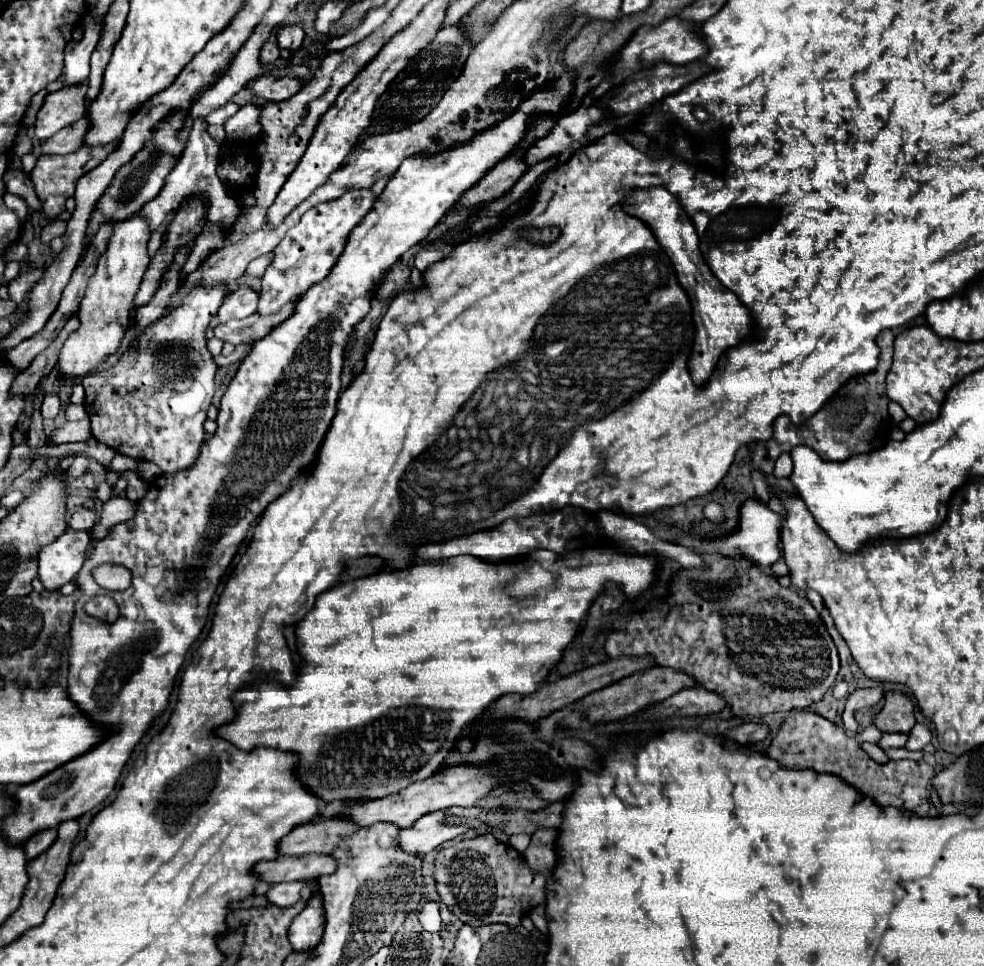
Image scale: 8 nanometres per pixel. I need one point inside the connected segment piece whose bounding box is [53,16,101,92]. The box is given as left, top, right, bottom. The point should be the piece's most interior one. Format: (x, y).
(77, 55)

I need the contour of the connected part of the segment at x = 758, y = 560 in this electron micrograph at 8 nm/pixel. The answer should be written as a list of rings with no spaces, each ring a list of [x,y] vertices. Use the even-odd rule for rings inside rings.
[[[747,500],[741,508],[741,526],[737,532],[733,532],[725,538],[719,538],[719,540],[711,540],[711,542],[685,536],[685,538],[681,538],[681,544],[687,548],[693,548],[697,552],[721,552],[731,558],[745,556],[759,566],[771,566],[773,562],[779,560],[779,546],[777,546],[779,526],[781,526],[781,518],[777,514],[773,514],[765,504],[761,504],[759,500]]]

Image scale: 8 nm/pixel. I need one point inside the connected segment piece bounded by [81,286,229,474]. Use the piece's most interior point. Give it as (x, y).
(151, 404)

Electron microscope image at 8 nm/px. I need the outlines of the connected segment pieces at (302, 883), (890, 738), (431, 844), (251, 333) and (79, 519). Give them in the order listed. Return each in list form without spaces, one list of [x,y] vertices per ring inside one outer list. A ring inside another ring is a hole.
[[[315,879],[300,880],[294,882],[283,882],[278,884],[271,884],[271,888],[265,892],[265,898],[271,900],[271,904],[277,906],[293,906],[301,896],[301,888],[309,886],[314,892],[319,890],[318,883]]]
[[[883,734],[879,746],[883,750],[887,750],[887,748],[903,748],[905,742],[907,742],[907,734]]]
[[[447,808],[447,810],[437,810],[437,812],[421,816],[411,828],[399,830],[399,846],[401,846],[401,850],[405,850],[405,854],[425,856],[427,852],[435,850],[443,842],[453,840],[459,834],[467,832],[469,828],[479,828],[485,822],[491,822],[495,826],[501,824],[503,816],[505,816],[505,810],[479,810],[479,808]]]
[[[285,306],[285,310],[281,310],[281,314],[271,314],[269,318],[261,318],[255,312],[245,320],[231,320],[227,324],[219,324],[219,326],[215,326],[213,332],[223,342],[251,346],[253,342],[265,338],[269,334],[269,330],[273,330],[273,326],[285,322],[285,318],[289,318],[289,314],[293,314],[293,306]]]
[[[85,508],[77,510],[77,512],[69,518],[69,526],[71,526],[73,530],[85,530],[85,532],[91,530],[95,522],[97,522],[97,514],[95,514],[93,510],[85,510]]]

